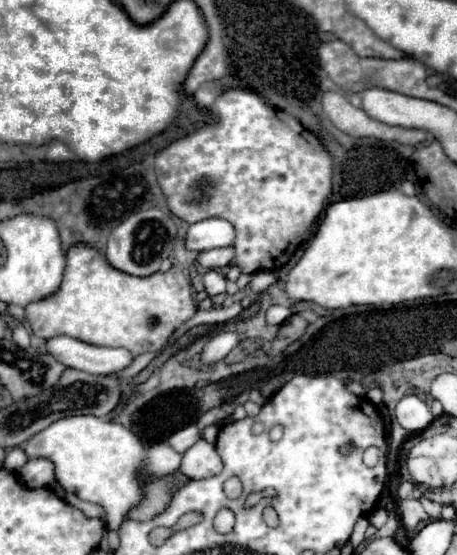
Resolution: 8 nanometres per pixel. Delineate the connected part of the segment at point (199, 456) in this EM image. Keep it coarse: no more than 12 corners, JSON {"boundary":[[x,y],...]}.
{"boundary":[[203,437],[183,453],[181,473],[207,479],[223,471],[215,445]]}

